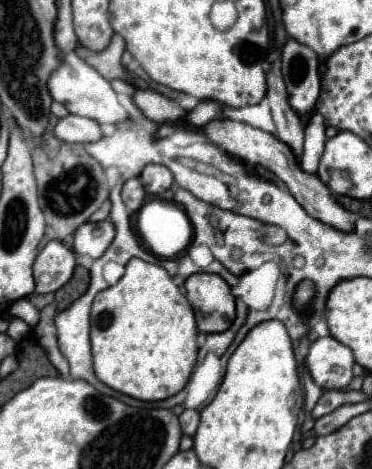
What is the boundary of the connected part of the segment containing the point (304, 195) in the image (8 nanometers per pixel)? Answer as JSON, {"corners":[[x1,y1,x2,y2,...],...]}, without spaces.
{"corners":[[215,119,215,123,207,123,207,127,203,127,203,131,199,131,201,137,205,137,207,141,219,145,223,151,227,151,229,155,235,155,251,165,261,165,265,169,269,169,279,181,283,181,291,195,301,203,301,207,315,219,333,225,341,231,351,231,353,223,351,223,351,213,345,211,337,199,331,195,331,191,323,185,323,181,315,175,315,173,307,173,299,167,299,161,295,159,295,153,289,149,289,145,285,145,283,141,279,141,273,133,251,127,247,123,241,121,233,121,233,119]]}

